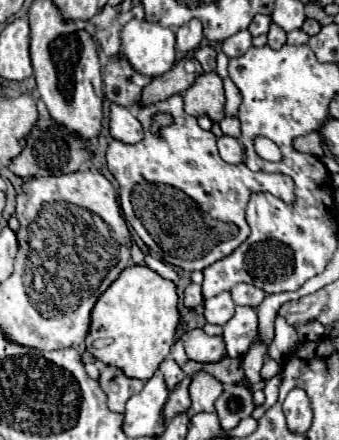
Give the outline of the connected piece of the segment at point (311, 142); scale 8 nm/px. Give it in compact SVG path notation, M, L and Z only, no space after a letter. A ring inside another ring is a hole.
M311 134L311 136L301 136L293 140L293 148L297 152L311 152L317 158L323 158L323 148L321 148L321 136L319 134Z

